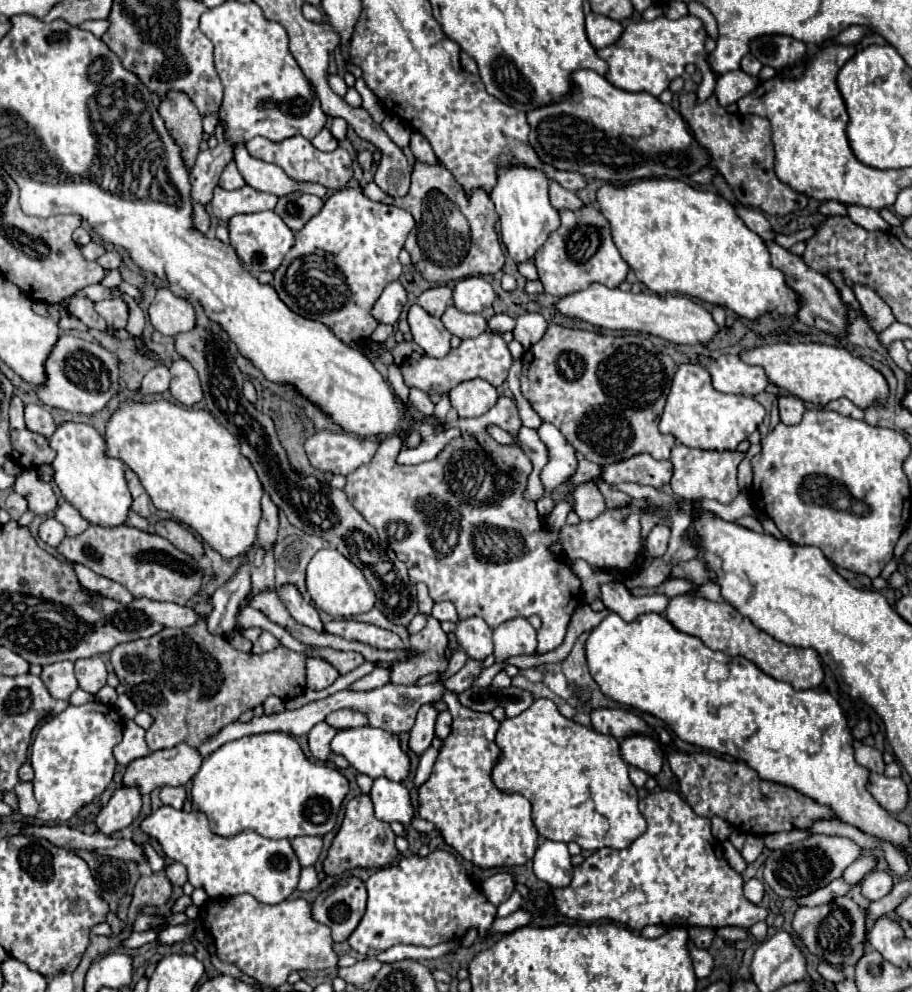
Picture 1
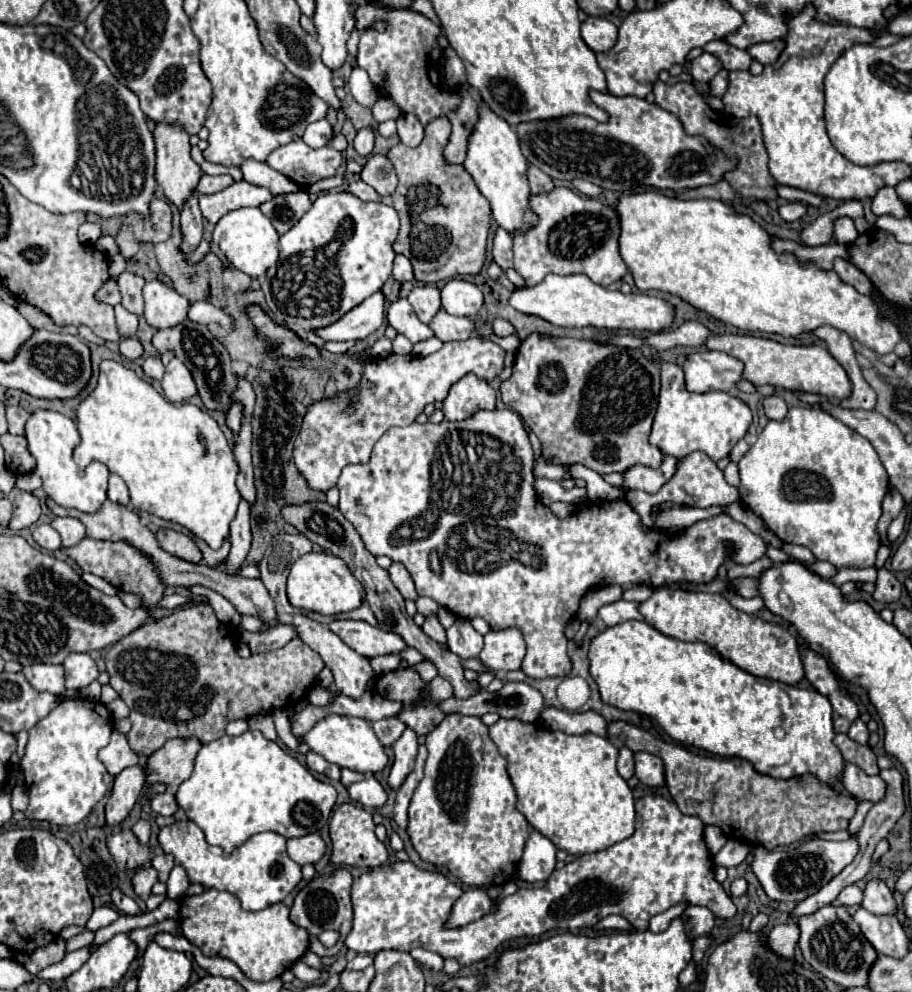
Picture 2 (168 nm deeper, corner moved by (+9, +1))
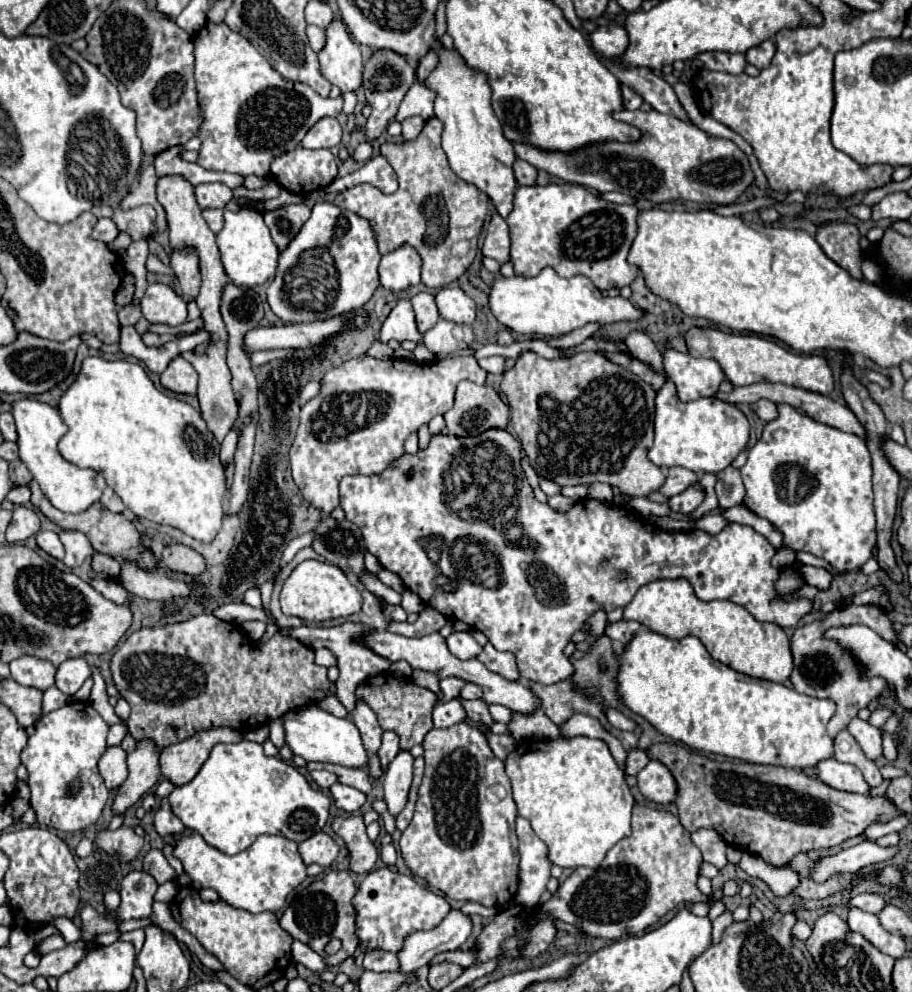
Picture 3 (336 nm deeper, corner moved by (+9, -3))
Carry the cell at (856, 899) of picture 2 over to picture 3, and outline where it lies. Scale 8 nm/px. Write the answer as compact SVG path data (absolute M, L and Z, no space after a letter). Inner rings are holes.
M861 893L849 901L849 907L859 907L867 913L879 913L879 911L883 911L885 905L887 905L885 899L875 893Z

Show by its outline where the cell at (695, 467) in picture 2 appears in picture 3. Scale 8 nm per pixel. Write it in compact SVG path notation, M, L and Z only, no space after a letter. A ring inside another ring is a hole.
M691 487L675 497L669 499L669 507L675 511L675 513L681 513L681 515L691 515L699 505L701 501L705 499L705 491L701 487Z

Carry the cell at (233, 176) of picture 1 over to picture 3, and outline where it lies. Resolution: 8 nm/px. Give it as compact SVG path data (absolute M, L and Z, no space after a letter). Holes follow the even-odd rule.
M203 183L195 187L195 197L201 209L223 209L231 199L233 191L223 183Z

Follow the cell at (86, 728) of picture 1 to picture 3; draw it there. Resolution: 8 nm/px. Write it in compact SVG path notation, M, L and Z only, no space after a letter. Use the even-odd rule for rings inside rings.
M87 701L67 703L43 715L31 729L21 761L29 771L31 807L37 811L39 825L73 833L99 819L109 799L109 791L97 771L97 761L107 749L107 731L109 725Z

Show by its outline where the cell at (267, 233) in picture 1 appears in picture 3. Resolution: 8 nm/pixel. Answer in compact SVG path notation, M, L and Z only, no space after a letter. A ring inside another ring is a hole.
M225 209L225 227L217 233L217 247L221 251L221 261L227 277L237 287L255 287L271 281L277 269L279 249L271 239L269 227L263 221L263 215L253 209L229 211Z

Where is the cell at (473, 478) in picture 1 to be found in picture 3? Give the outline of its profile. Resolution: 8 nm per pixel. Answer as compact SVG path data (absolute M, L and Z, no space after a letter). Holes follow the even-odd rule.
M489 429L487 433L481 433L477 437L437 435L437 437L431 439L431 443L429 443L429 447L425 451L419 451L417 455L405 453L399 461L395 461L395 465L391 465L391 469L383 471L381 475L375 475L375 477L363 477L363 475L343 477L339 489L341 489L341 507L345 511L345 517L347 517L347 521L355 523L361 529L367 551L371 555L375 555L385 569L397 573L401 577L401 581L405 583L405 587L409 591L417 593L427 607L437 609L447 619L459 619L463 623L471 625L473 629L483 631L497 651L513 653L515 659L517 659L517 669L519 669L521 677L525 677L529 681L535 681L535 683L543 683L543 685L551 685L551 683L557 683L557 681L563 681L563 679L571 677L573 675L573 665L563 655L563 649L569 643L571 635L581 631L585 627L587 619L595 611L609 613L609 611L613 611L617 607L623 609L633 599L633 595L637 593L637 589L641 585L657 581L657 579L679 579L679 577L683 577L683 579L687 579L693 585L693 589L695 589L699 599L703 599L703 601L729 599L733 603L743 605L757 621L769 621L769 623L775 623L779 627L795 627L797 621L813 609L813 599L799 597L799 599L785 601L783 595L777 593L775 581L779 579L779 569L775 569L771 565L771 557L775 555L775 549L753 527L731 523L719 535L709 535L705 531L689 531L689 533L685 533L685 531L663 531L663 529L657 529L647 519L639 519L635 513L623 509L623 505L601 503L601 501L593 501L593 499L577 501L569 511L559 513L559 511L553 511L549 505L539 503L533 497L533 489L529 487L519 461L521 461L521 445L519 445L519 441L513 435L509 435L509 431ZM405 471L411 471L411 475L407 477ZM517 527L521 529L519 535L515 535ZM521 535L529 539L533 549L523 549L521 547L521 543L519 543ZM457 553L475 553L475 555L457 555ZM485 585L495 585L495 587L485 587Z

